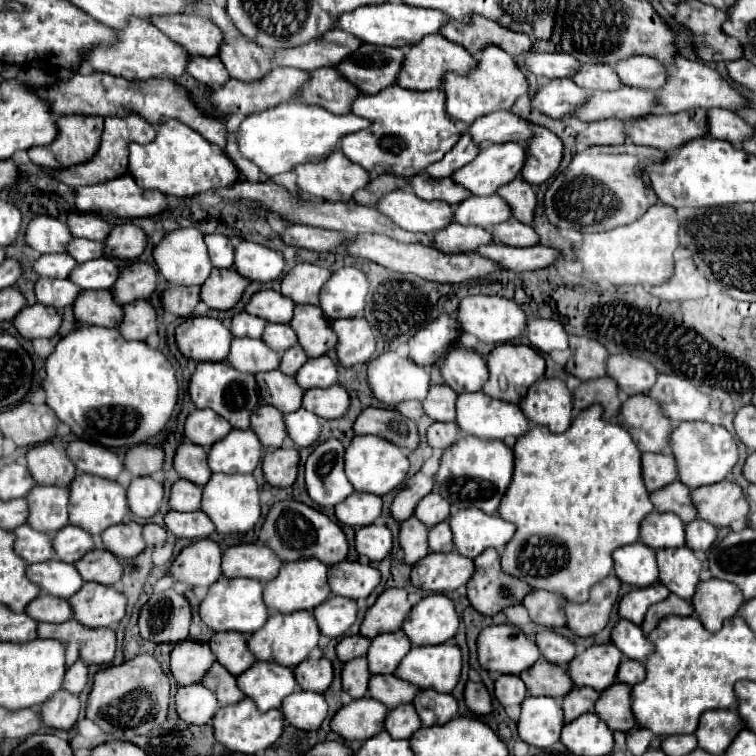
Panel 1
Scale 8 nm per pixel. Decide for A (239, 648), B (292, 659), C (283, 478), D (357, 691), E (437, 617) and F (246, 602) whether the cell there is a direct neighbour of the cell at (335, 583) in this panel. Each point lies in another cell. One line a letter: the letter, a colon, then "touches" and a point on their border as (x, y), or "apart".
A: apart
B: apart
C: apart
D: apart
E: apart
F: apart

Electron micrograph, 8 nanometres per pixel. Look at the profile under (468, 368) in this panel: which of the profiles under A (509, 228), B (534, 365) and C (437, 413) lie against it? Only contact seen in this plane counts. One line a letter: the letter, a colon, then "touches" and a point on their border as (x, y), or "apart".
A: apart
B: touches (487, 371)
C: touches (451, 388)

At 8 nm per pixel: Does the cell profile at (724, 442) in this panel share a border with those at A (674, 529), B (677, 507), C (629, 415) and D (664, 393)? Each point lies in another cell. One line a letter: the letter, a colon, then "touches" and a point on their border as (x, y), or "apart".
A: apart
B: touches (683, 484)
C: touches (668, 438)
D: touches (687, 420)

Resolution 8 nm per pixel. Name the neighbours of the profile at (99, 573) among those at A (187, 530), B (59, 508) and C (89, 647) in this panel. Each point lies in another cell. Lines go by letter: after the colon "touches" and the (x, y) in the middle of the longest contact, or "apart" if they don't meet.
A: apart
B: apart
C: apart

